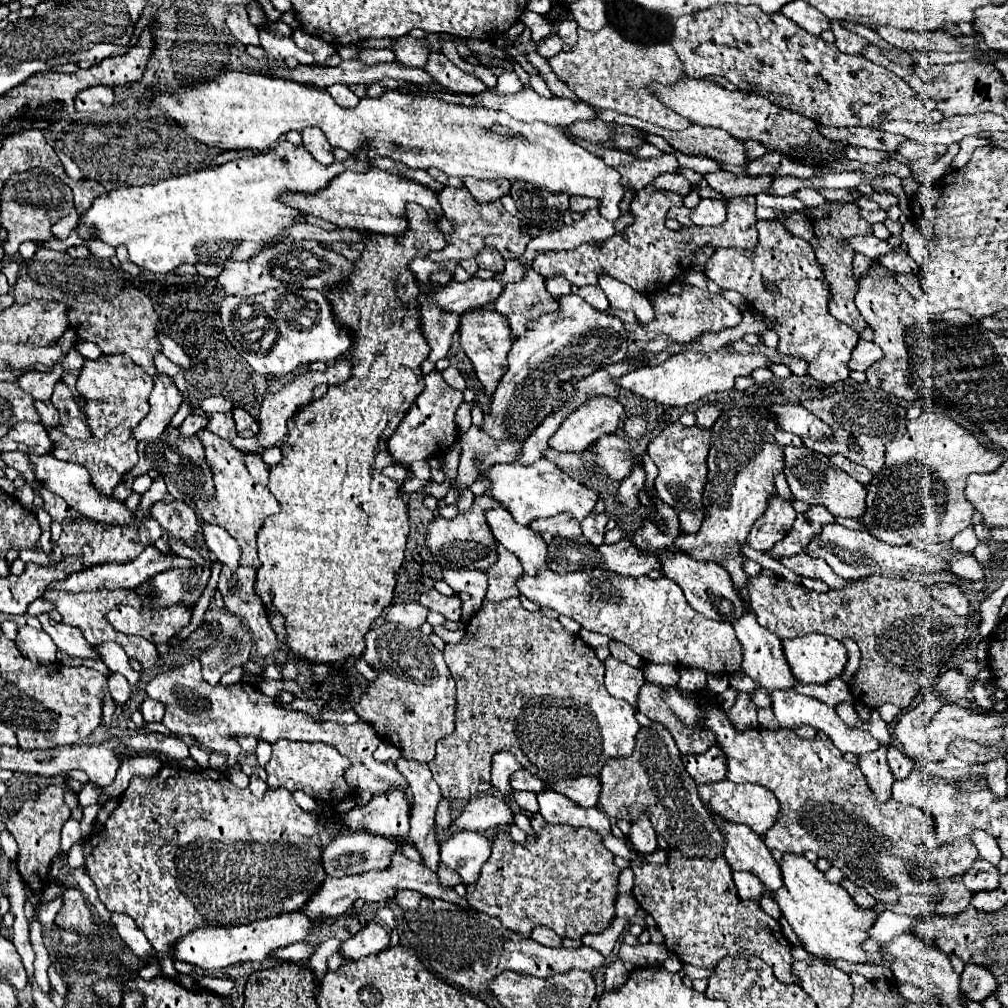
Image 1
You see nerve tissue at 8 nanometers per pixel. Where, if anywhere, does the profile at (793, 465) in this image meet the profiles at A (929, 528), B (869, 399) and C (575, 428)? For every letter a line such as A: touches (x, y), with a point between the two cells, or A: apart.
A: touches (865, 502)
B: touches (815, 450)
C: apart

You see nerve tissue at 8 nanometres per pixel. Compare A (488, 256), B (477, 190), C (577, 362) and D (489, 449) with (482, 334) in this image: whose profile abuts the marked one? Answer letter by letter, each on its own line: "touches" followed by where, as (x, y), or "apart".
A: apart
B: apart
C: touches (506, 367)
D: apart

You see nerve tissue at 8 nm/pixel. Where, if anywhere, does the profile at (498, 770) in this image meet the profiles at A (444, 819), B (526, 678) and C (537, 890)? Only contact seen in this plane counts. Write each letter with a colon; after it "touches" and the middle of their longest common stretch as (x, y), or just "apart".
A: apart
B: touches (507, 752)
C: apart

